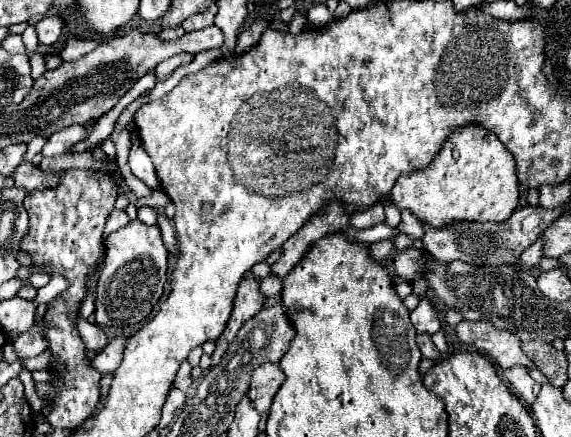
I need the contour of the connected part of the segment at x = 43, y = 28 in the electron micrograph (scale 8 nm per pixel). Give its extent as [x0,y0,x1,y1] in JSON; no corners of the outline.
[35,16,63,46]

